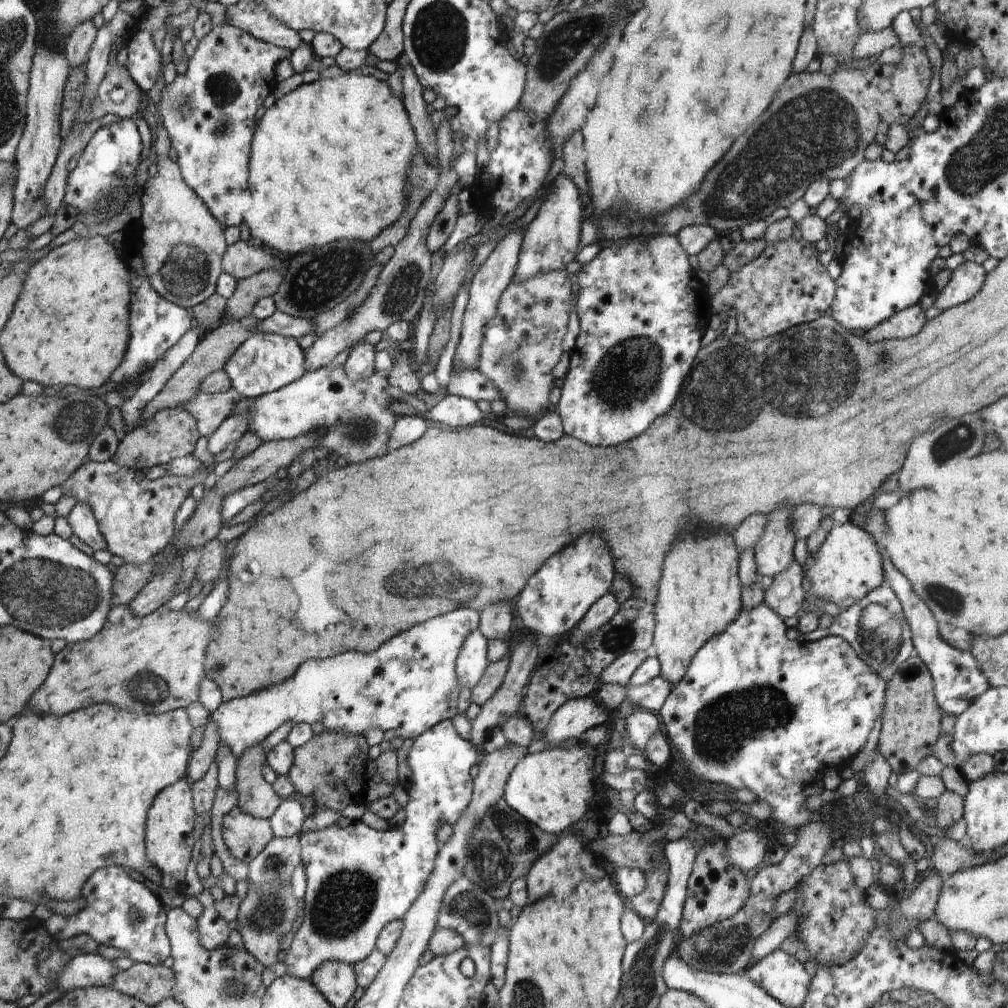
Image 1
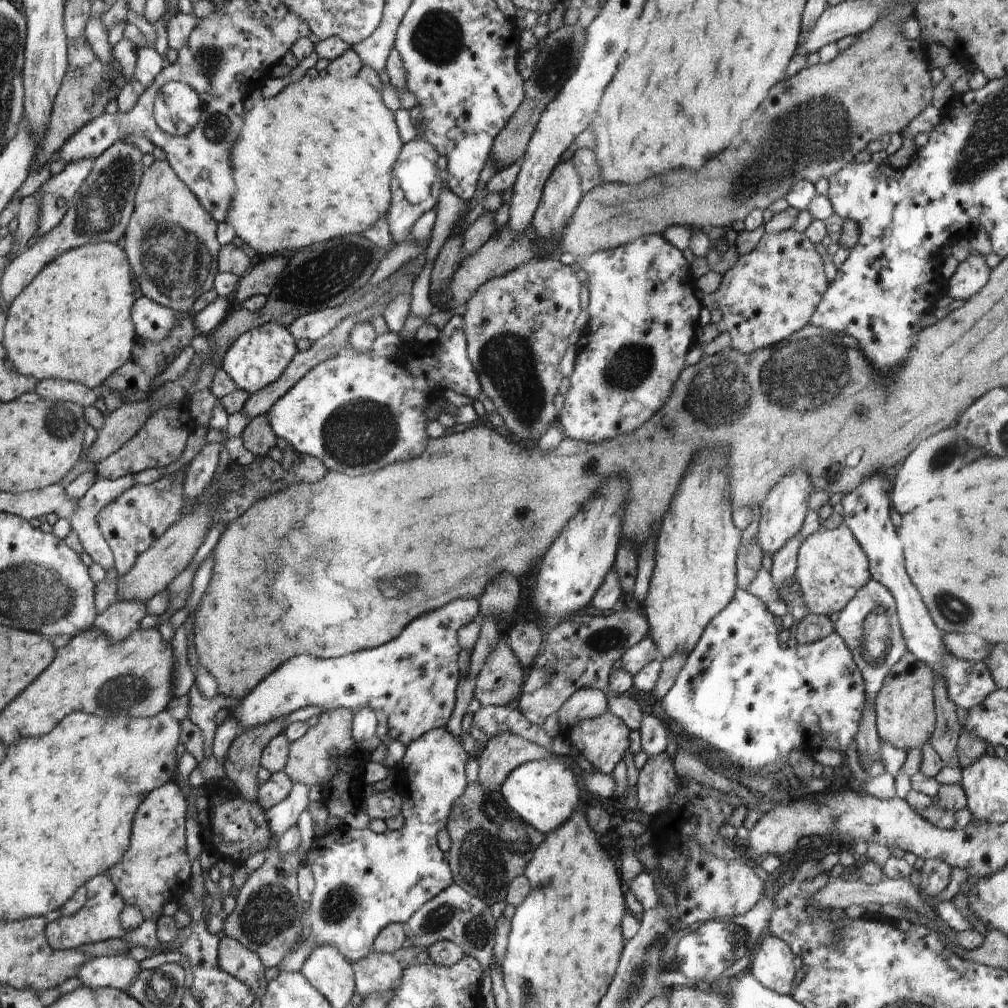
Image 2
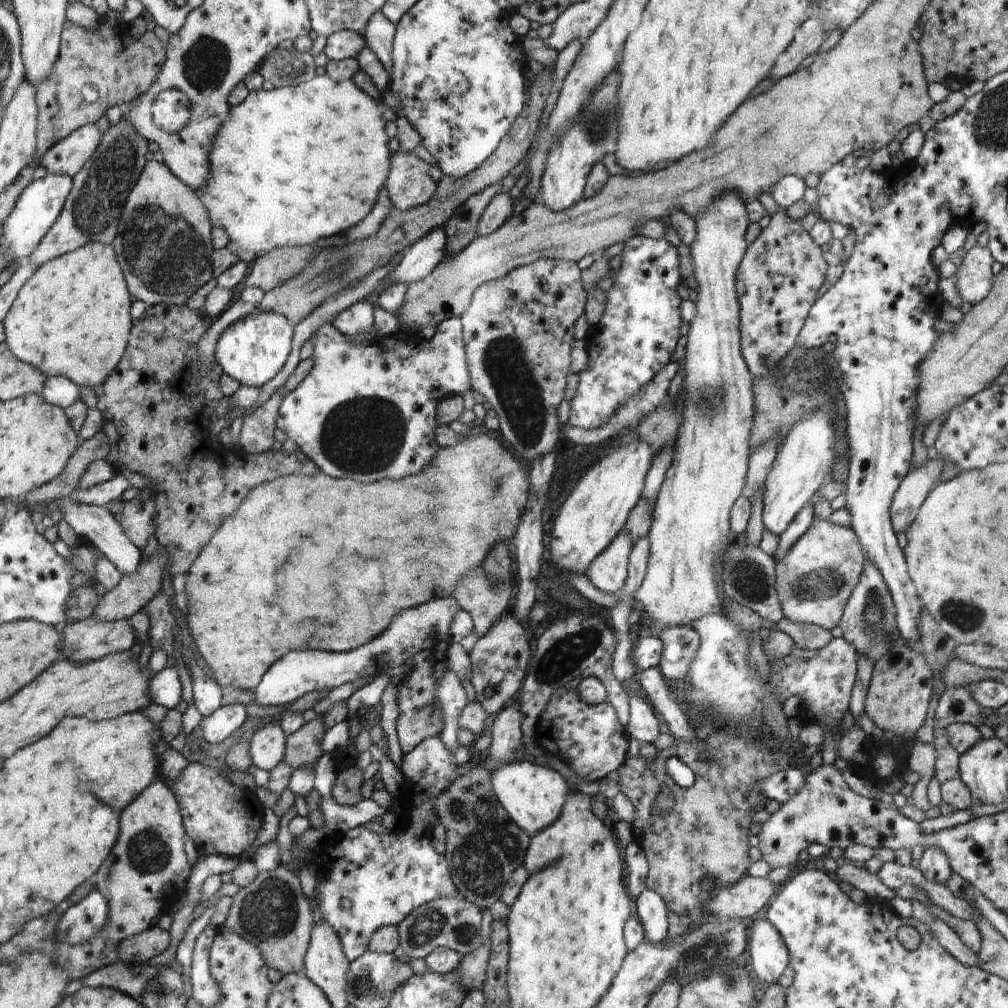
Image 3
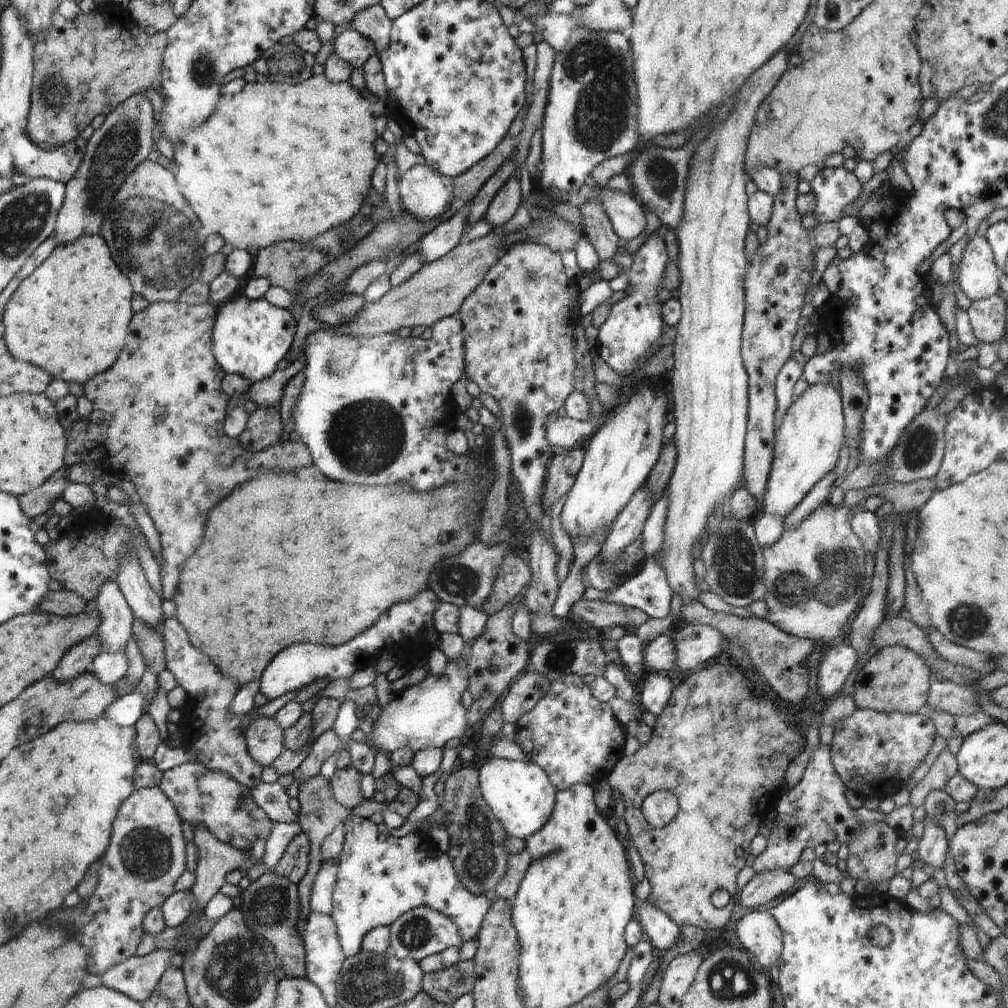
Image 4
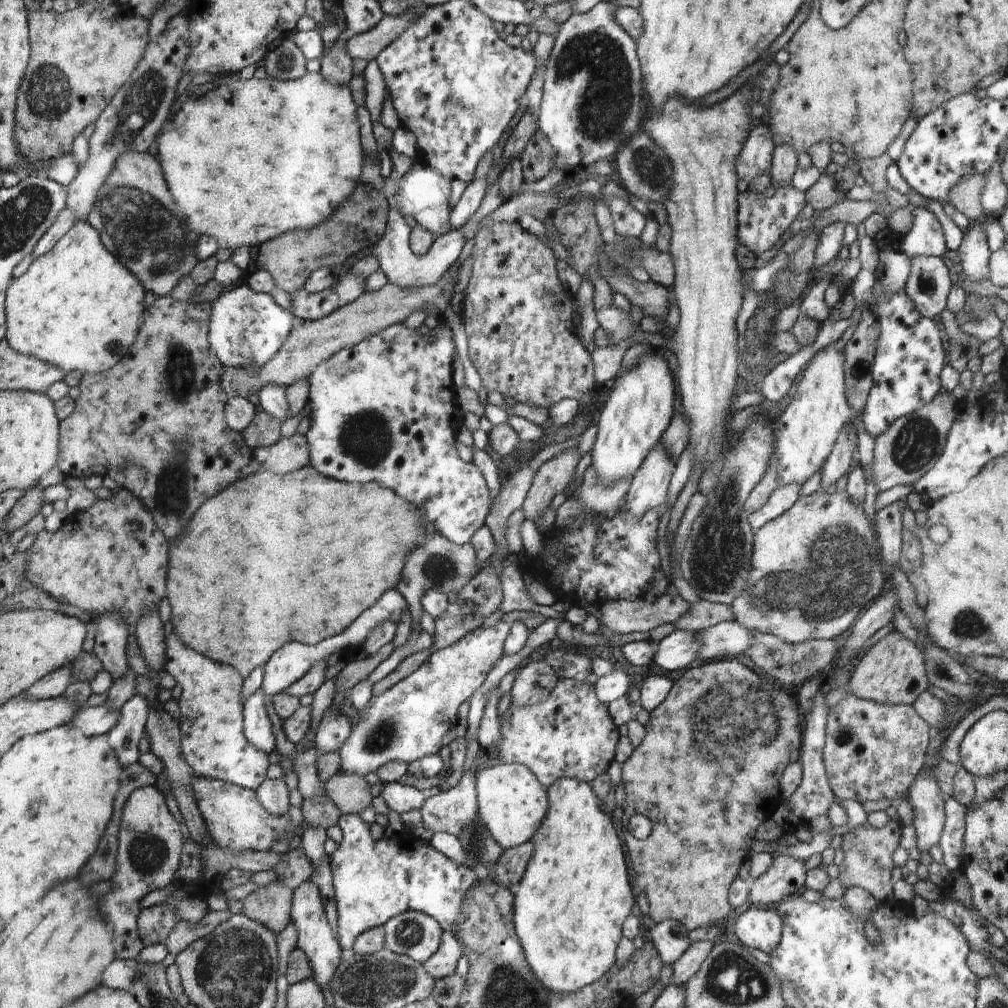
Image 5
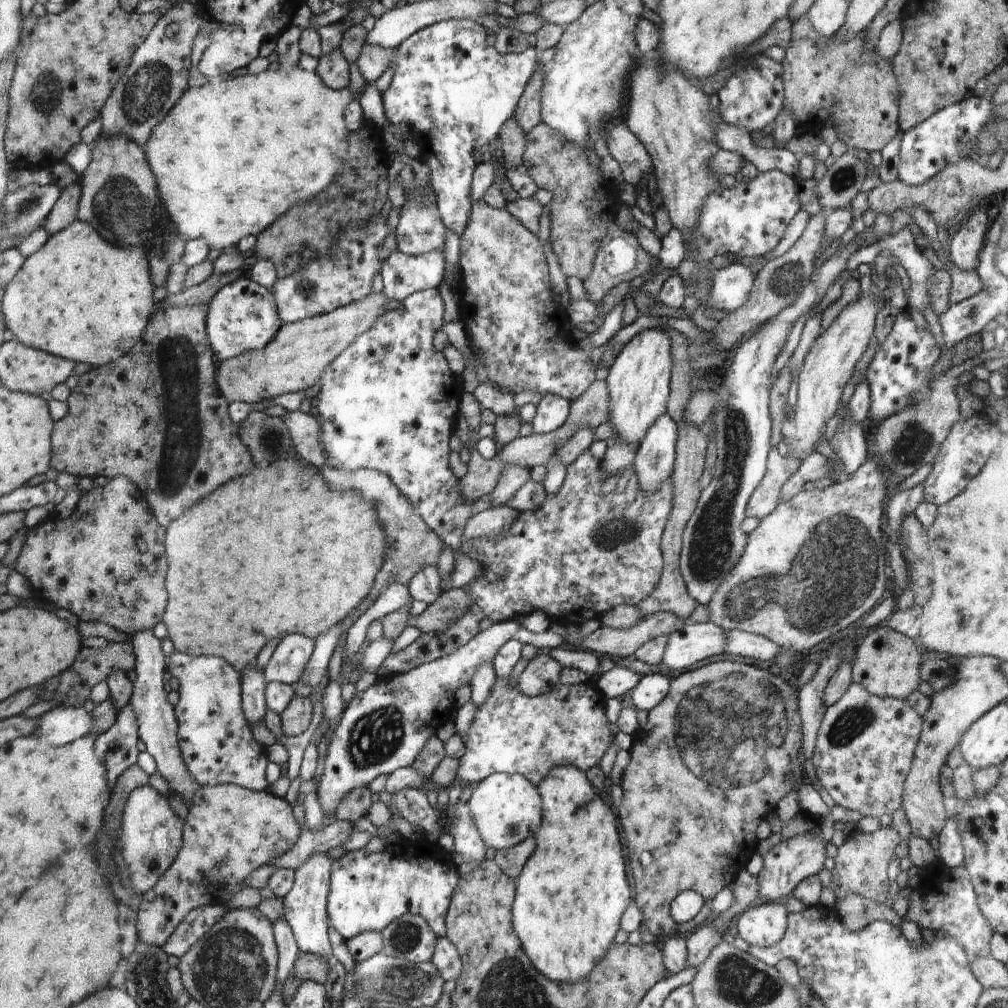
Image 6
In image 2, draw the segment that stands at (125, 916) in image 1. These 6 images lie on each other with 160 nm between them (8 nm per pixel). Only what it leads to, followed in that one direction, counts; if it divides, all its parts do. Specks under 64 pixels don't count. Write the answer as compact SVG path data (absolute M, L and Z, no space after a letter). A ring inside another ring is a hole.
M107 874L93 876L84 885L87 888L87 901L83 907L72 916L62 915L59 920L47 923L44 929L48 944L54 950L77 949L82 945L110 939L130 941L136 946L142 945L144 948L154 948L158 943L162 943L158 940L156 921L147 920L140 924L136 930L126 930L122 926L120 913L125 904L124 898Z

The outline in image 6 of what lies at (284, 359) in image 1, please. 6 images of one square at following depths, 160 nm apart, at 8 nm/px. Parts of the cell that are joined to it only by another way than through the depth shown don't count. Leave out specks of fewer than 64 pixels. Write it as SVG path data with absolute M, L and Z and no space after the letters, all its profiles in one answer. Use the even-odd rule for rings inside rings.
M246 277L224 286L208 300L208 306L208 343L221 362L268 347L284 326L273 292Z

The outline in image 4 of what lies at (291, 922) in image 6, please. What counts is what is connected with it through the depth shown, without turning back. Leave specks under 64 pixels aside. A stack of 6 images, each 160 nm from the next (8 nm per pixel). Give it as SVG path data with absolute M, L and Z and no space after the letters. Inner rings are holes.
M311 910L306 918L302 938L306 947L308 960L308 974L305 977L313 981L315 985L318 985L319 989L322 989L325 999L329 1001L331 1007L336 1006L336 980L341 976L346 959L345 951L341 948L336 922L331 915Z

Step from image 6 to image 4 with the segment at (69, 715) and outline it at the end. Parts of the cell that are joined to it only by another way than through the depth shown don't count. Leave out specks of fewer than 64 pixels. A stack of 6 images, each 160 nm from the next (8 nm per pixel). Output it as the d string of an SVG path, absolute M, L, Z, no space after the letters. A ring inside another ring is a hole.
M138 690L118 697L106 710L104 718L119 727L133 726L143 714L145 696Z

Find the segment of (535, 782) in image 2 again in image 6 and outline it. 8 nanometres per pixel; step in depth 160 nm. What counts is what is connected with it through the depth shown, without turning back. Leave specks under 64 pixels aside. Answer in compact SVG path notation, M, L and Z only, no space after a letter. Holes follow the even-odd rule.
M494 773L473 787L467 806L487 848L506 850L537 835L544 819L544 802L533 782L522 774Z

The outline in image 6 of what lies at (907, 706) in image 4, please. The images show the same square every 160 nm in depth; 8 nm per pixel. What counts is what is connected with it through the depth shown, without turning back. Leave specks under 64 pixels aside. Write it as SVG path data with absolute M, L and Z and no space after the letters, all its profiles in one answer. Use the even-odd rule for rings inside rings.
M876 625L855 650L852 681L874 696L906 700L919 688L919 669L925 656L926 653L913 639L889 626Z

